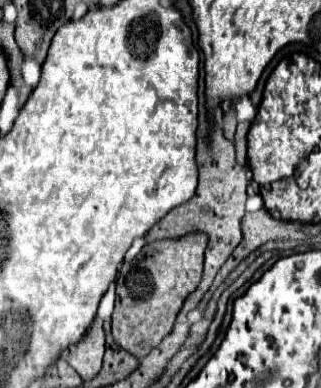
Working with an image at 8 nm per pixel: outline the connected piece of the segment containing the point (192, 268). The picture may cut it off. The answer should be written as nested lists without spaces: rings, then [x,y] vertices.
[[[187,235],[149,243],[141,249],[133,265],[123,265],[117,277],[117,299],[113,311],[113,339],[139,361],[149,355],[165,335],[171,333],[183,301],[193,293],[203,275],[205,235]]]

